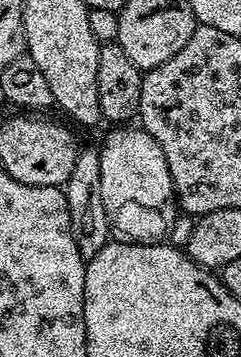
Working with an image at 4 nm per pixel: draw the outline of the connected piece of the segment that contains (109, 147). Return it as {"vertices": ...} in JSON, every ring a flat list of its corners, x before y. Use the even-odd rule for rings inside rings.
{"vertices":[[118,126,107,134,99,147,102,202,111,235,126,244,156,244,167,239,178,205,170,178,169,164,162,148,143,127]]}

